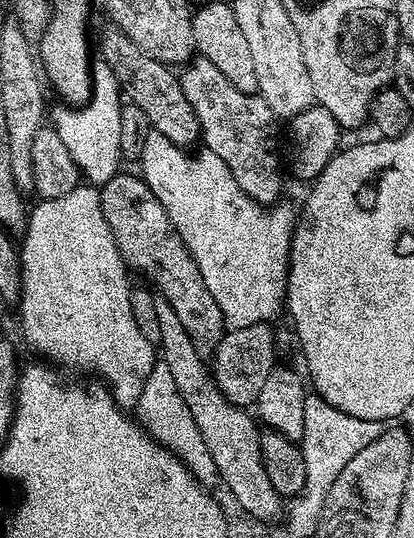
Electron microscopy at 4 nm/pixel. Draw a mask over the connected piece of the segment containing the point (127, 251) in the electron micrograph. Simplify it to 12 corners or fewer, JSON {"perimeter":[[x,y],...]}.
{"perimeter":[[140,174],[100,184],[126,268],[167,297],[191,345],[227,324],[167,209]]}

